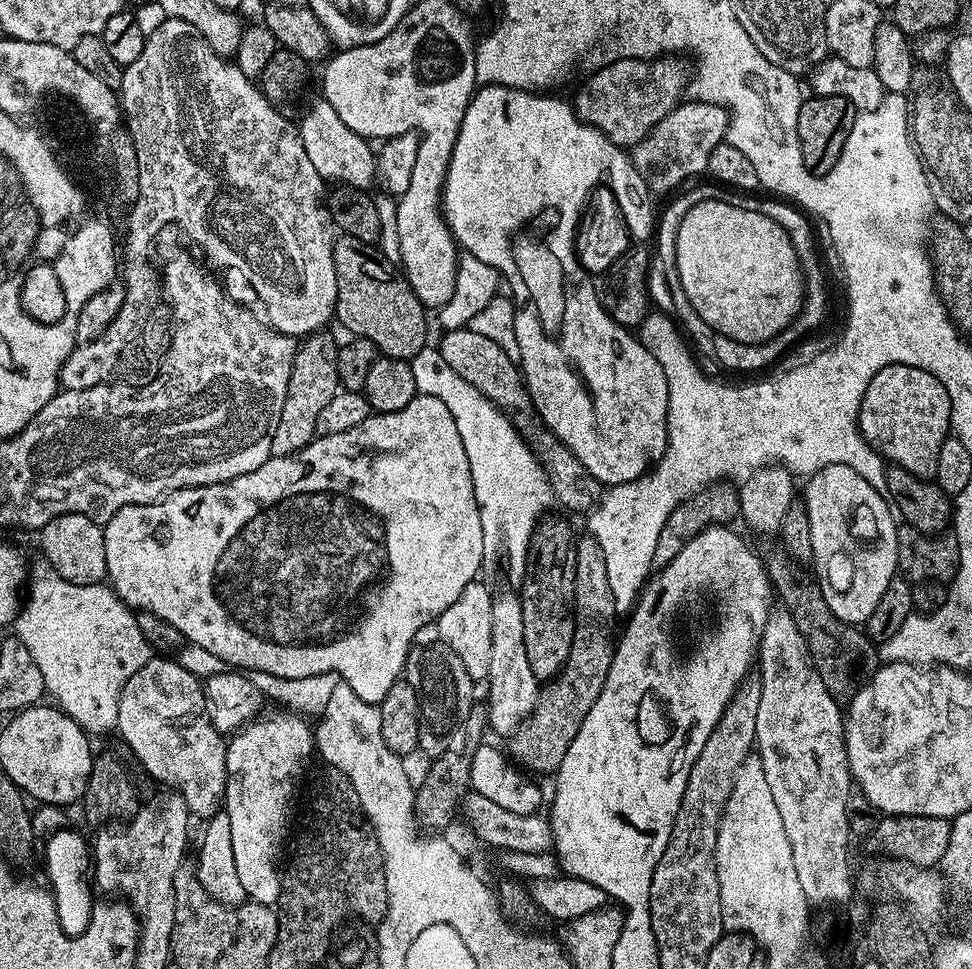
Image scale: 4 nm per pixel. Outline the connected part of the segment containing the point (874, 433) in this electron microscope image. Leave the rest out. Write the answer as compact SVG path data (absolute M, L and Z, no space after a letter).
M891 364L878 370L870 386L866 386L866 394L860 407L860 433L889 465L906 470L918 478L931 481L935 477L942 442L948 439L953 424L950 394L946 394L946 386L942 386L942 382L938 382L938 378L934 378L934 374L926 370L918 370L909 364Z

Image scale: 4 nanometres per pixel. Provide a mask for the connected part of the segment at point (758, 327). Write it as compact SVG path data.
M722 198L718 202L701 202L694 206L696 212L688 215L688 220L682 222L680 229L680 277L682 278L682 290L688 292L692 305L698 310L698 315L702 317L702 322L706 326L712 327L715 335L725 336L738 342L747 344L764 344L768 340L774 339L780 332L790 326L804 302L804 278L800 272L800 264L795 256L794 246L784 230L776 222L766 218L766 214L758 214L754 210L742 210L739 202L731 204L728 198Z

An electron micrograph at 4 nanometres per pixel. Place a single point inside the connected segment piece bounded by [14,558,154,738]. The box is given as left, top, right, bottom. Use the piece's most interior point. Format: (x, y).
(85, 639)

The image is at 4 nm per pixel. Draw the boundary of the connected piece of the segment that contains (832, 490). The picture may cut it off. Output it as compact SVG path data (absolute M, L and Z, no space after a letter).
M826 466L818 470L807 484L808 489L802 492L802 502L810 518L810 539L814 542L811 563L816 564L815 579L835 616L847 624L867 625L870 614L874 614L874 606L878 606L882 594L886 594L890 582L898 576L898 521L890 518L882 494L878 494L862 474L850 470L850 466Z

